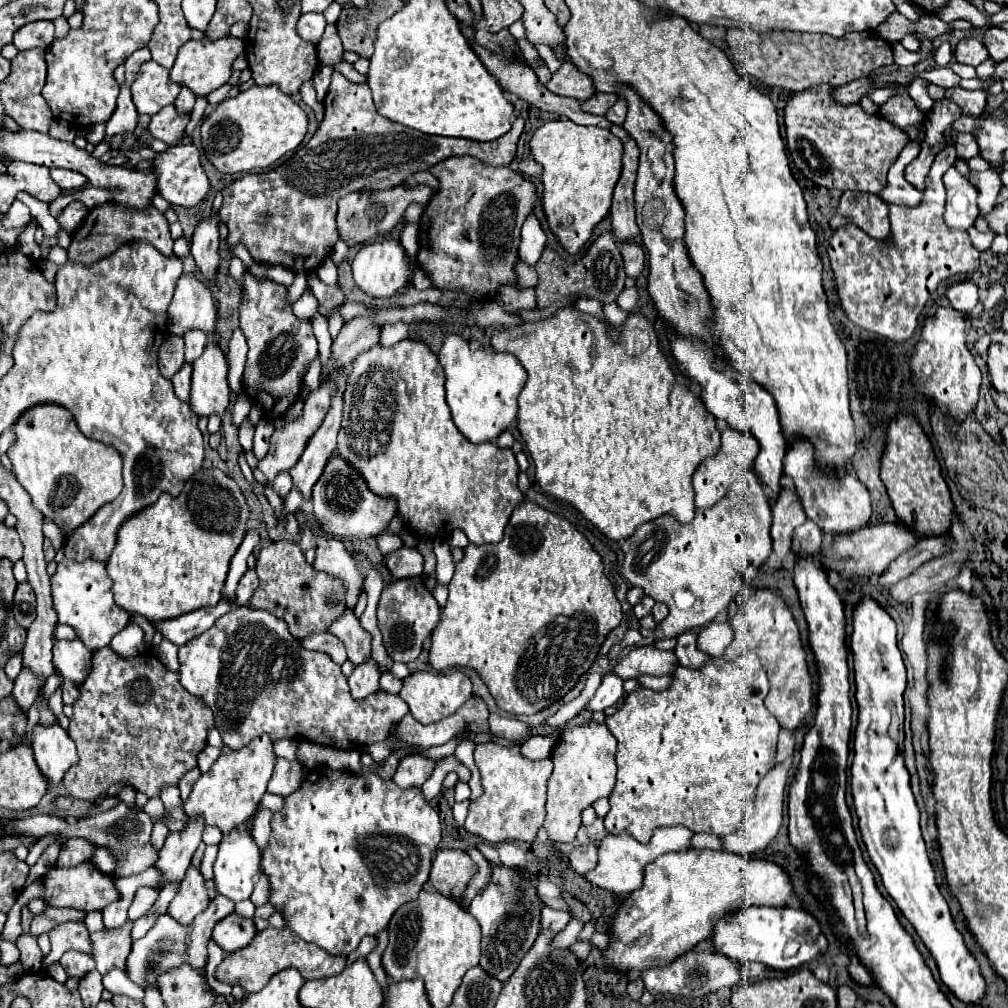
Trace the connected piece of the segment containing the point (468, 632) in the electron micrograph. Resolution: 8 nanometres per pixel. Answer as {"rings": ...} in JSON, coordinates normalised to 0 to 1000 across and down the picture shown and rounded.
{"rings":[[[520,496],[520,498],[516,498],[516,502],[512,502],[512,506],[510,506],[510,510],[502,522],[498,538],[478,540],[478,542],[470,542],[470,540],[462,542],[460,554],[452,560],[452,567],[450,567],[444,583],[446,583],[444,597],[438,603],[438,613],[429,627],[427,659],[433,665],[442,665],[442,663],[450,663],[450,661],[470,663],[476,669],[476,673],[482,677],[482,681],[486,683],[486,688],[490,690],[494,702],[500,706],[506,706],[506,708],[532,708],[532,706],[548,700],[550,696],[554,696],[563,685],[567,685],[571,681],[575,671],[585,665],[601,629],[605,625],[609,625],[617,615],[617,603],[615,603],[615,597],[611,595],[609,581],[599,571],[597,552],[587,544],[587,540],[563,516],[540,506],[538,502],[534,502],[526,496]]]}

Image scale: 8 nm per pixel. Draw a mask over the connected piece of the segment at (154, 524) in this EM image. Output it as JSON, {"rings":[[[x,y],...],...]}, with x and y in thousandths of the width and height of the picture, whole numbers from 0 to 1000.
{"rings":[[[198,464],[185,478],[177,494],[161,490],[157,498],[125,514],[117,524],[115,542],[107,554],[107,569],[113,575],[111,587],[115,599],[125,603],[129,609],[145,611],[149,617],[159,617],[196,603],[214,601],[220,593],[228,554],[242,536],[246,510],[244,494],[232,474],[218,464]]]}

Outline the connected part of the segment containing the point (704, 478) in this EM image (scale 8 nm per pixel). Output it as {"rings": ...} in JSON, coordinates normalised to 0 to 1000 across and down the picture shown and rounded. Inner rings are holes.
{"rings":[[[718,425],[716,427],[716,442],[714,446],[700,454],[688,468],[688,486],[690,486],[690,504],[704,504],[708,502],[714,494],[720,492],[722,484],[726,482],[726,478],[738,470],[738,468],[746,468],[748,466],[748,454],[752,452],[754,440],[750,438],[748,433],[740,431],[740,429],[732,429],[728,425]]]}

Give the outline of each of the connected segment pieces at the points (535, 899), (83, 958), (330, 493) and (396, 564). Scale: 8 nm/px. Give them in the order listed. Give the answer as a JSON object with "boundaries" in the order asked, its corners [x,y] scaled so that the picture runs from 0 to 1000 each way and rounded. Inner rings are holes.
{"boundaries":[[[[486,857],[488,869],[486,875],[470,889],[464,905],[478,919],[478,948],[476,958],[496,974],[502,974],[506,966],[514,960],[516,952],[528,940],[530,933],[536,925],[536,903],[538,893],[532,883],[530,871],[518,867],[518,863],[510,863],[498,857]]],[[[65,944],[60,950],[60,956],[67,968],[75,968],[75,970],[81,970],[85,964],[93,962],[91,946],[83,946],[83,944]]],[[[331,448],[317,472],[317,476],[312,480],[310,486],[310,496],[312,496],[312,510],[319,524],[323,528],[329,528],[333,532],[341,532],[347,536],[359,536],[365,532],[375,532],[383,528],[387,516],[395,508],[395,500],[391,494],[377,494],[371,490],[359,470],[343,458],[335,448]]],[[[399,542],[393,548],[383,552],[383,562],[387,563],[391,573],[409,573],[421,569],[421,552],[415,544]]]]}

